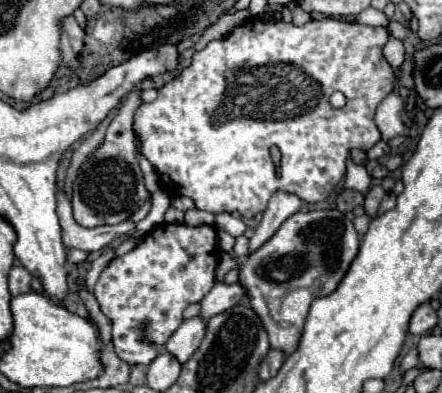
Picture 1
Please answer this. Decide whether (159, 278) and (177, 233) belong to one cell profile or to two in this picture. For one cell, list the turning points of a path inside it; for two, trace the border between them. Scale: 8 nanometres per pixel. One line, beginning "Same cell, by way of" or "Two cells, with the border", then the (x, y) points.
Same cell, by way of (176, 257), (171, 239)

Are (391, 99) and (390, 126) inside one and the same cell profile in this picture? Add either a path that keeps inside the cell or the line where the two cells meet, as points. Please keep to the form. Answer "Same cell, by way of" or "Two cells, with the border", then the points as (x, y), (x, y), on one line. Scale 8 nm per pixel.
Same cell, by way of (389, 113)

